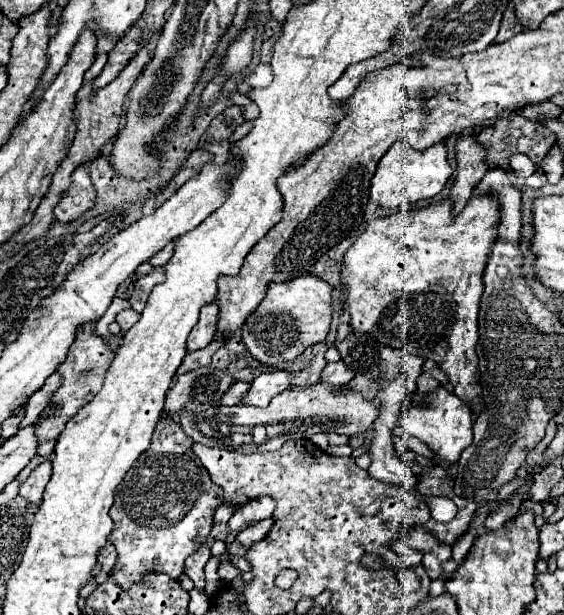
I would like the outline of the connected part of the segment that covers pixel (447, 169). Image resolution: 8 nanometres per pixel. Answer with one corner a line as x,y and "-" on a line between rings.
397,142
377,164
377,172
371,180
371,202
383,208
399,208
405,202
417,202
441,194
449,182
453,170
447,162
447,150
443,144
435,144
427,150
413,150
405,142

